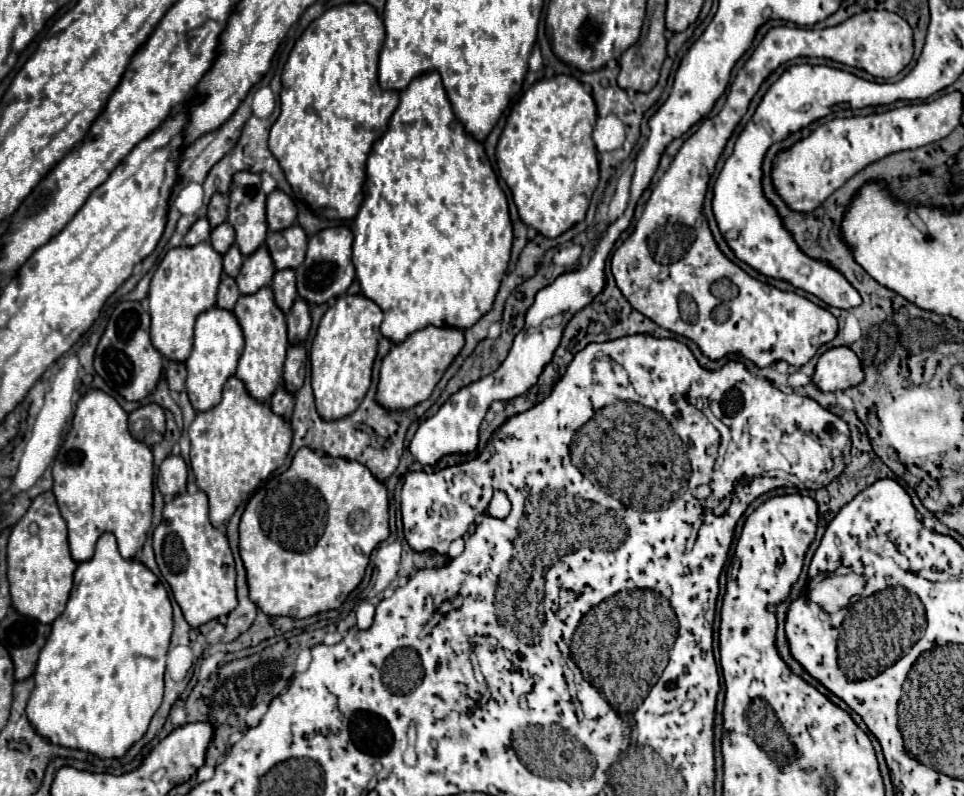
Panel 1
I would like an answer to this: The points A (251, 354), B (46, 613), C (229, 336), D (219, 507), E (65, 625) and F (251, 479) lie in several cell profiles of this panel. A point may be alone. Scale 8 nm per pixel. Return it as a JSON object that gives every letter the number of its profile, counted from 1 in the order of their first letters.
{"A":1,"B":2,"C":3,"D":4,"E":5,"F":4}

